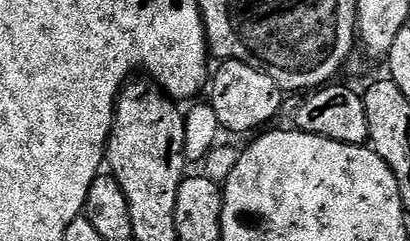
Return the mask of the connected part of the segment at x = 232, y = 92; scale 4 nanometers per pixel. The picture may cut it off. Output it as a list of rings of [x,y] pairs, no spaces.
[[[228,59],[219,62],[217,66],[218,72],[215,75],[213,72],[208,83],[208,102],[212,109],[216,109],[216,117],[220,117],[223,132],[246,135],[249,131],[257,132],[270,125],[265,123],[270,123],[277,117],[284,98],[284,92],[278,82],[268,77],[268,73],[264,73],[261,67],[253,67],[251,63],[244,61]]]

